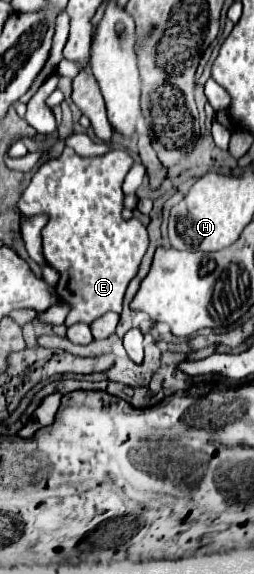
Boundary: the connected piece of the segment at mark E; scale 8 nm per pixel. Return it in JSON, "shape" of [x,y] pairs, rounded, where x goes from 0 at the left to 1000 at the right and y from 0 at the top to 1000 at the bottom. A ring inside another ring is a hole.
{"shape":[[[260,256],[228,277],[197,277],[150,294],[150,305],[126,308],[118,322],[79,340],[71,357],[87,371],[197,375],[197,385],[173,395],[173,448],[213,469],[228,469],[236,477],[217,502],[224,516],[236,524],[283,531],[260,556],[260,566],[276,570],[291,563],[354,566],[370,556],[386,556],[425,542],[449,542],[449,545],[480,542],[496,500],[535,483],[551,455],[591,427],[583,402],[551,383],[528,378],[512,383],[480,382],[480,361],[488,361],[480,319],[496,301],[512,298],[512,287],[520,287],[520,274],[472,260],[441,260],[433,267],[394,274],[331,277],[299,270],[291,260]]]}

